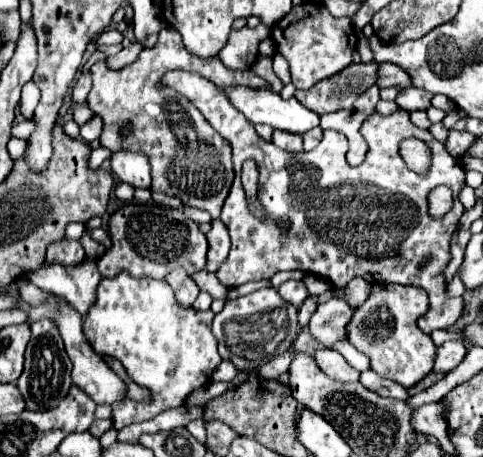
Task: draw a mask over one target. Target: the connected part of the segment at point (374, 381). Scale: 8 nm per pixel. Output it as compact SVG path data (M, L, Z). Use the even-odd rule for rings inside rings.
M364 370L364 372L360 374L360 382L362 382L366 388L374 390L376 394L382 394L382 396L388 396L388 398L396 398L396 400L408 400L408 390L406 390L404 386L398 386L396 382L390 382L390 380L386 380L386 378L378 376L378 374L372 372L372 370Z

